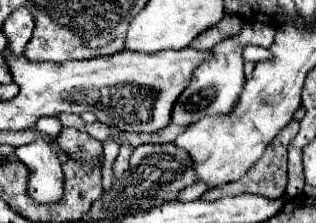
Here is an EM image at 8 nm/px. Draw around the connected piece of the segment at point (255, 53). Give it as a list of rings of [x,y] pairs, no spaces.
[[[242,45],[242,57],[244,57],[244,61],[260,63],[260,61],[270,61],[272,51],[266,47],[258,47],[258,45]]]

